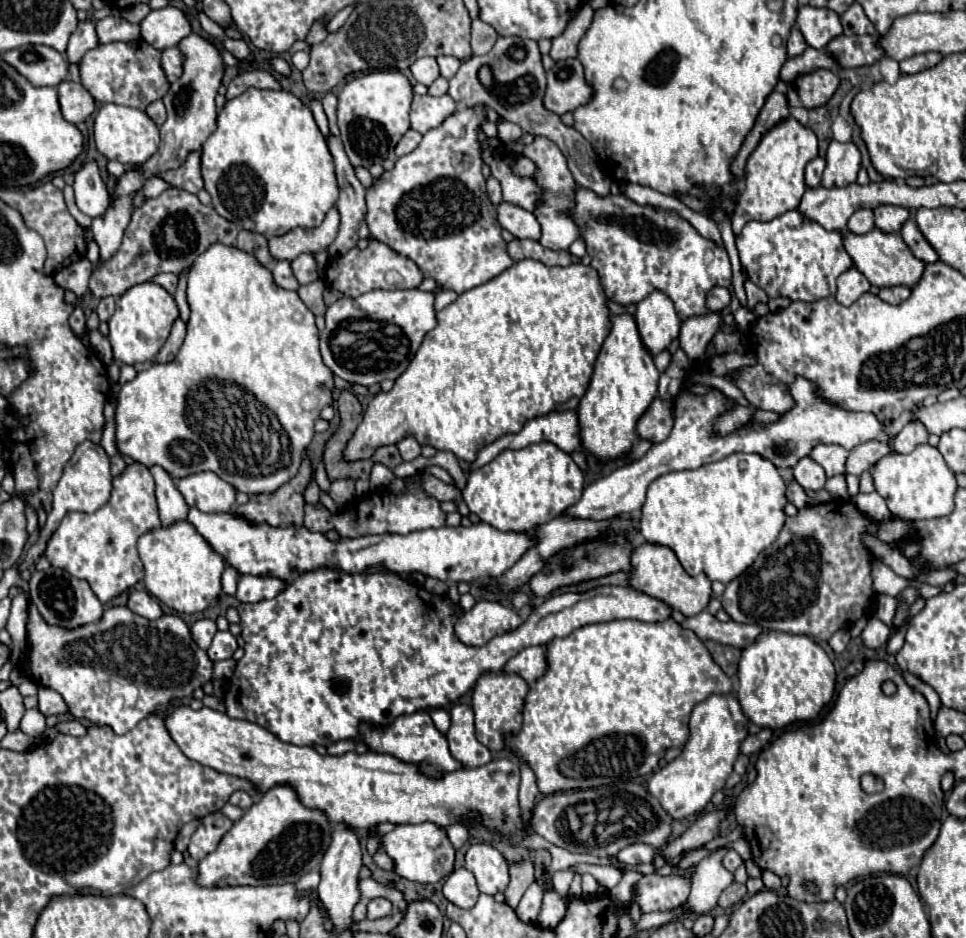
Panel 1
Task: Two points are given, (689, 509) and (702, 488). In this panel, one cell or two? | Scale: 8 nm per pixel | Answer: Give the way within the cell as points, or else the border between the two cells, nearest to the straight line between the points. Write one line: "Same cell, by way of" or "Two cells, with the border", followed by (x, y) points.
Same cell, by way of (697, 499)

